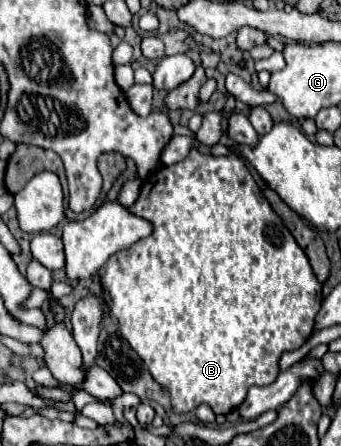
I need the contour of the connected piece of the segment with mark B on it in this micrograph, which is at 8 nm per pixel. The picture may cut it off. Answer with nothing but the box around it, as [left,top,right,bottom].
[102,148,322,414]

